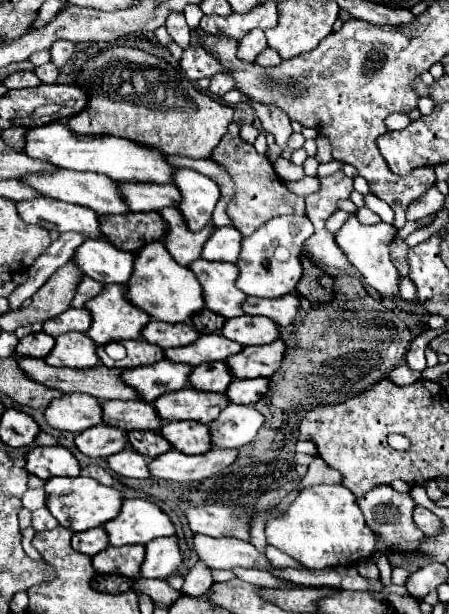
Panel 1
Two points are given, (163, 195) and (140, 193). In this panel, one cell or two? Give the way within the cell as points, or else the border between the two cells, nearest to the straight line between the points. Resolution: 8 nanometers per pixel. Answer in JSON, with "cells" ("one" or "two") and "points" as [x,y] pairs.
{"cells":"one","points":[[153,192]]}

